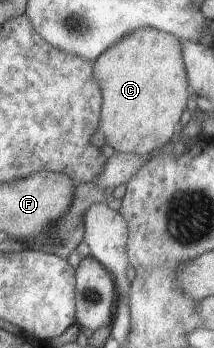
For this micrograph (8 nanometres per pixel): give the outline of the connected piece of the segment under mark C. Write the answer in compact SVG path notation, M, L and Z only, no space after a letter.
M140 27L101 53L93 71L103 97L99 130L110 147L119 152L149 155L172 139L189 98L178 38L156 28Z

